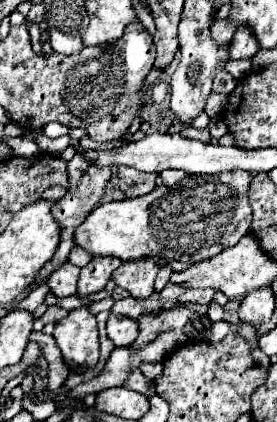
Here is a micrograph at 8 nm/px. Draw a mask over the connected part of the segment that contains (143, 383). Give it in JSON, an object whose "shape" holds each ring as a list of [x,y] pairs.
{"shape":[[[140,369],[133,370],[123,386],[135,390],[148,398],[156,395],[154,383],[143,376]]]}

